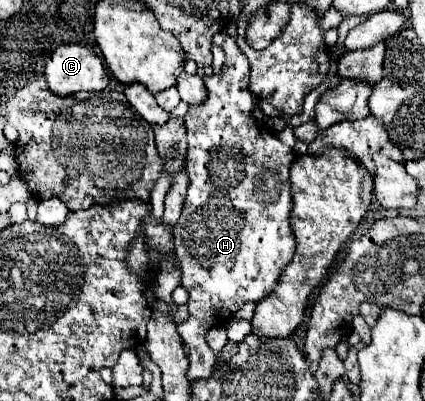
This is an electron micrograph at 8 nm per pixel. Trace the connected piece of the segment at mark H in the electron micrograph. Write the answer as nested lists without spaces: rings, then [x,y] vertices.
[[[226,32],[222,50],[226,54],[226,70],[214,72],[212,76],[204,76],[208,100],[204,104],[190,106],[184,118],[188,130],[186,172],[190,176],[190,186],[182,214],[174,224],[174,246],[182,266],[180,284],[188,290],[188,318],[178,324],[178,334],[182,334],[182,340],[188,346],[190,380],[208,378],[216,366],[218,356],[206,344],[208,328],[232,318],[234,312],[238,312],[246,302],[258,302],[266,294],[270,294],[280,278],[280,272],[292,260],[296,250],[294,232],[290,228],[292,196],[288,184],[290,164],[296,154],[292,148],[280,142],[266,126],[260,126],[256,120],[252,120],[250,112],[256,108],[256,98],[248,90],[250,62]]]

